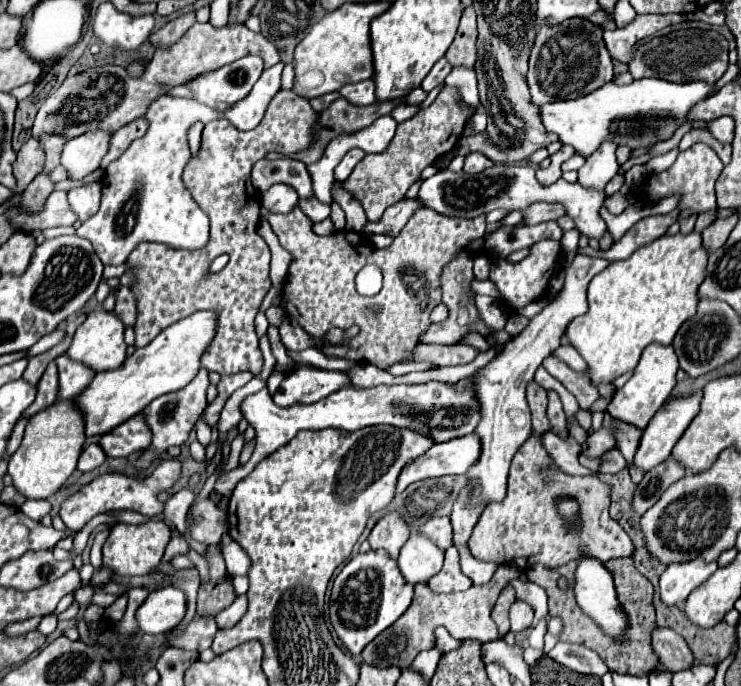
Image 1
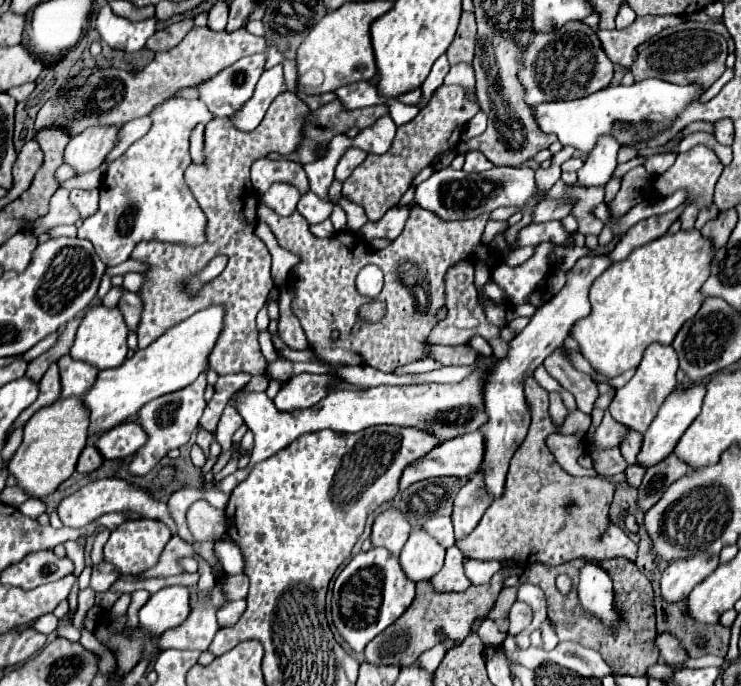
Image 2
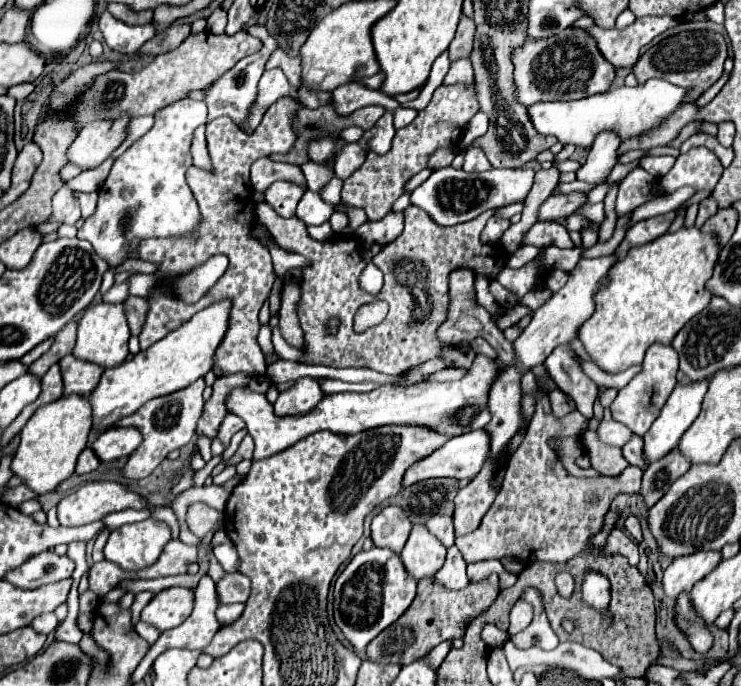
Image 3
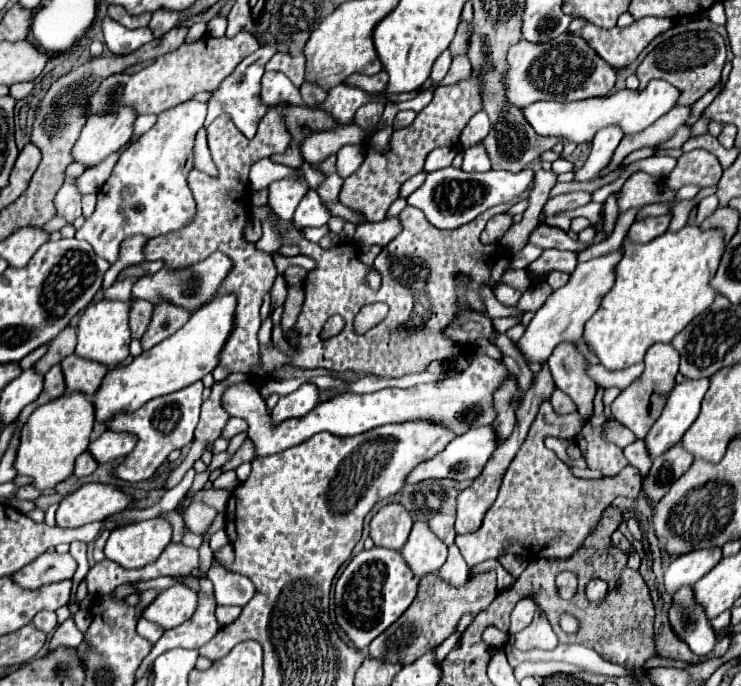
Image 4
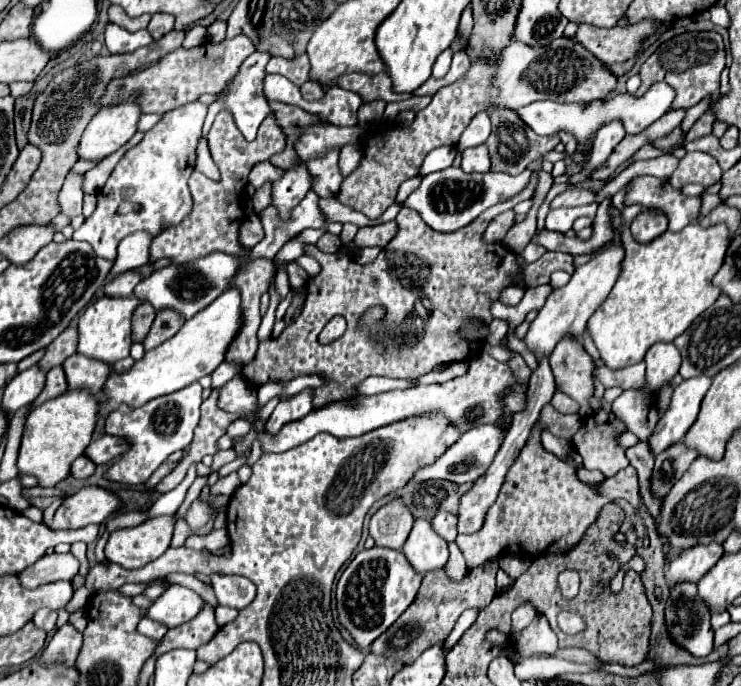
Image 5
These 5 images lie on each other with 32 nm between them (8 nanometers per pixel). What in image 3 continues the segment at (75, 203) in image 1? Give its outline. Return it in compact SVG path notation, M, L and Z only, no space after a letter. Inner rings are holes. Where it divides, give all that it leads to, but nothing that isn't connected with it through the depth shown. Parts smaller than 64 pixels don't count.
M74 192L74 198L76 202L80 204L80 210L82 210L82 218L88 218L94 214L96 210L96 200L98 200L98 192Z

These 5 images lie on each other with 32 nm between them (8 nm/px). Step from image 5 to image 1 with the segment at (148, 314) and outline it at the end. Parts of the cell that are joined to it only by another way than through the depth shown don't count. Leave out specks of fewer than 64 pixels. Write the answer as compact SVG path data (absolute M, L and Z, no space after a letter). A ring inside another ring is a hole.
M116 286L114 288L114 294L116 294L116 316L120 320L124 320L126 326L132 326L132 320L136 318L136 302L132 300L132 292L128 292L126 286Z

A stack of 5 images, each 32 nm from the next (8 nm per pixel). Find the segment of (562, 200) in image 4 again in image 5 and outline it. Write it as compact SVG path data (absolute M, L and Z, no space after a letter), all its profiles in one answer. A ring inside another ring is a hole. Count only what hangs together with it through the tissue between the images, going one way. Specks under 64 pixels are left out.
M568 190L564 194L558 194L552 202L550 202L550 210L556 208L574 208L574 206L582 206L582 204L590 204L594 202L594 192L590 190Z

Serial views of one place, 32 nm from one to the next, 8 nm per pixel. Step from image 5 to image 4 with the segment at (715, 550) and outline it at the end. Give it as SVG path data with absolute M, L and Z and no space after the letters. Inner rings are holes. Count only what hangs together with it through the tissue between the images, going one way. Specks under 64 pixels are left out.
M720 548L696 550L688 556L678 556L664 572L664 586L670 596L674 596L682 586L694 586L702 576L706 576L722 558Z

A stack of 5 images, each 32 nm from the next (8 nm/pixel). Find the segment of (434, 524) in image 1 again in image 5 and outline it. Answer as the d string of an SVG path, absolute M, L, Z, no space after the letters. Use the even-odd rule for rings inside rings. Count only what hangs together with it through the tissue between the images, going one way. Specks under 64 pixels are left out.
M438 510L438 514L430 520L434 532L444 538L448 544L456 540L456 516L444 510Z

